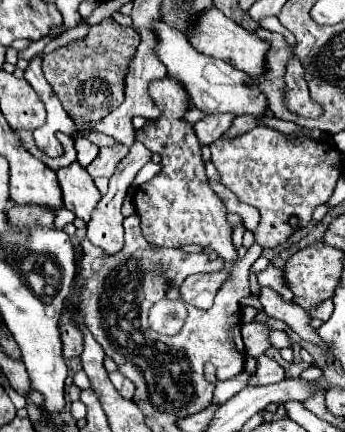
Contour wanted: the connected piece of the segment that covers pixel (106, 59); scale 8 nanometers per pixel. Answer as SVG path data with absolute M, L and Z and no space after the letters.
M106 18L100 24L90 26L86 38L74 40L44 56L44 76L76 124L96 122L122 104L124 78L138 46L134 34L134 28L124 28L112 18Z

